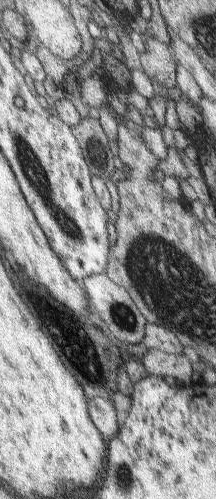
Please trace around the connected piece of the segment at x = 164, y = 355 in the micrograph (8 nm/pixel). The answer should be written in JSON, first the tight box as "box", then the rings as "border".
{"box":[141,349,194,385],"border":[[[150,349],[141,359],[143,366],[151,376],[164,377],[169,376],[175,380],[181,380],[185,385],[194,383],[192,375],[194,375],[194,365],[188,359],[188,355],[172,354],[160,349]]]}

